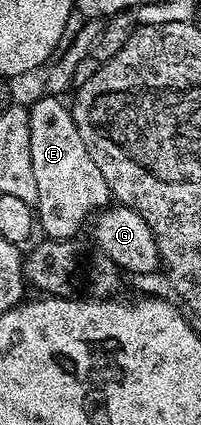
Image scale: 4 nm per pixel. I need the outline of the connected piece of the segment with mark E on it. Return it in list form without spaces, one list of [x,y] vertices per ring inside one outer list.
[[[46,97],[28,107],[31,172],[37,193],[35,218],[46,239],[72,239],[73,233],[85,221],[86,225],[94,212],[110,205],[111,195],[107,180],[103,180],[103,172],[95,168],[95,160],[91,160],[79,136],[79,128],[75,128],[72,109],[66,103],[64,106],[60,97]]]

